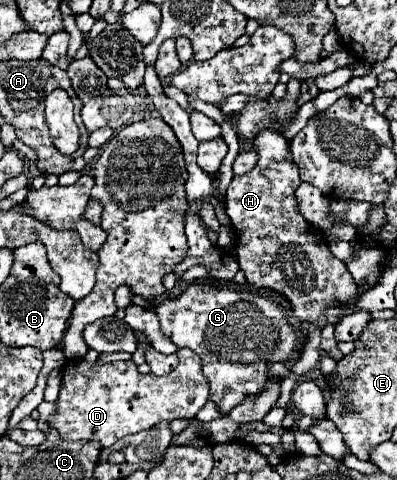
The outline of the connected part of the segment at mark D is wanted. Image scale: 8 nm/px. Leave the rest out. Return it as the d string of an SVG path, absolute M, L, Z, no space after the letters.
M189 349L176 352L179 363L175 371L165 377L153 373L141 375L133 361L113 361L113 363L87 363L85 359L67 359L61 367L61 391L55 401L57 413L47 419L47 423L59 431L61 439L71 441L99 441L103 447L113 445L117 439L149 429L161 421L173 419L193 419L197 411L207 403L209 389L205 387L205 375L201 371L201 357Z

